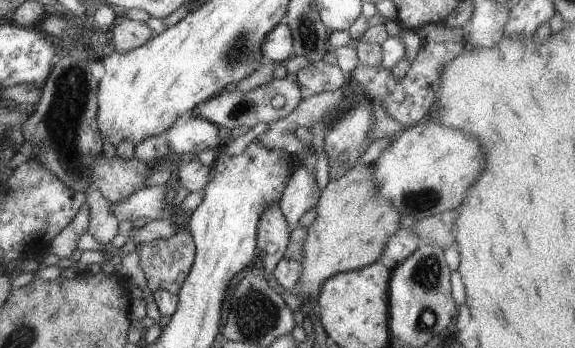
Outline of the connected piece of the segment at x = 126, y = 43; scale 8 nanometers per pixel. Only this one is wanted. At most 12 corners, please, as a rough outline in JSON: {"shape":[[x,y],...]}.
{"shape":[[141,19],[121,21],[111,32],[120,54],[155,36]]}

